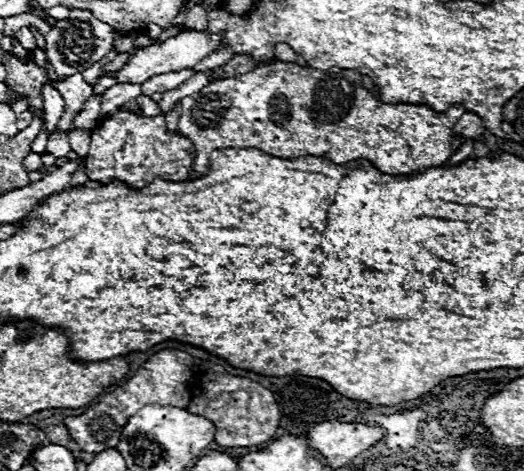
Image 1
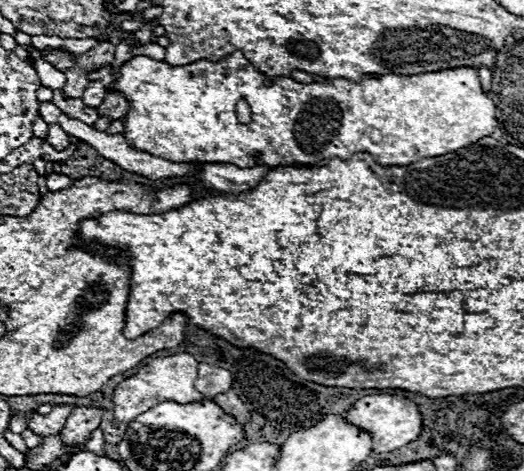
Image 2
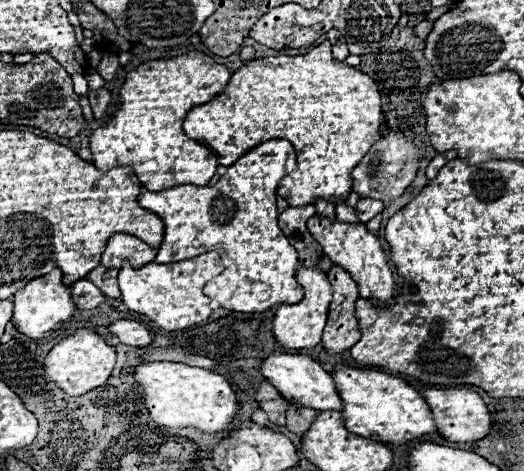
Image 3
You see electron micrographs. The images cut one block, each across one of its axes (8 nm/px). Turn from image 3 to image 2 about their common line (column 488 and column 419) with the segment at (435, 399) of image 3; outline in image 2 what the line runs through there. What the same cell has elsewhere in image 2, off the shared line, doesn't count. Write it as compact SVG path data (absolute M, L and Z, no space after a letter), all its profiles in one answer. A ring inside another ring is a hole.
M374 394L364 396L354 402L354 406L344 414L346 420L366 432L372 434L372 448L374 452L392 452L396 448L406 446L412 442L422 430L422 416L414 402L406 400L404 396L388 396L388 394Z

